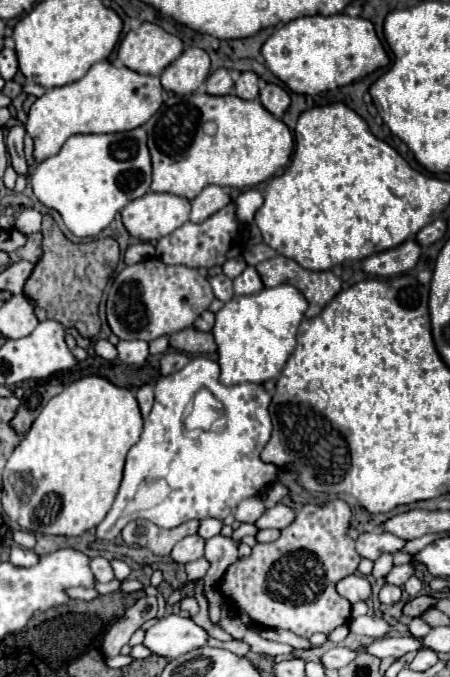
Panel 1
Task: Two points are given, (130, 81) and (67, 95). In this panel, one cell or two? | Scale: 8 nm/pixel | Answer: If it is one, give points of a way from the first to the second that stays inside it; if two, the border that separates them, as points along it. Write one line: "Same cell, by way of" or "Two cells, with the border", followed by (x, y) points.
Same cell, by way of (99, 91)

